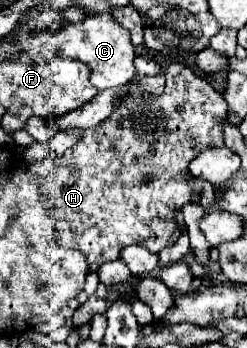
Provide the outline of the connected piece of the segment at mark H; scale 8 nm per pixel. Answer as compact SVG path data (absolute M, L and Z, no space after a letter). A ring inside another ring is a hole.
M146 56L136 58L136 68L138 74L132 80L130 94L122 100L116 112L112 112L112 116L100 122L100 126L84 130L80 142L68 148L60 158L46 158L28 166L28 172L40 180L42 202L52 216L52 236L56 236L56 242L62 248L80 250L90 264L110 262L118 258L118 252L124 246L130 244L140 244L150 252L160 252L162 248L174 244L180 238L180 228L172 218L174 210L192 200L200 200L200 196L188 184L192 178L188 164L204 148L224 146L222 120L226 118L228 106L222 94L216 92L206 78L200 78L200 72L184 64L170 64L162 68ZM158 72L164 72L166 78L164 94L152 96L142 92L138 80Z

